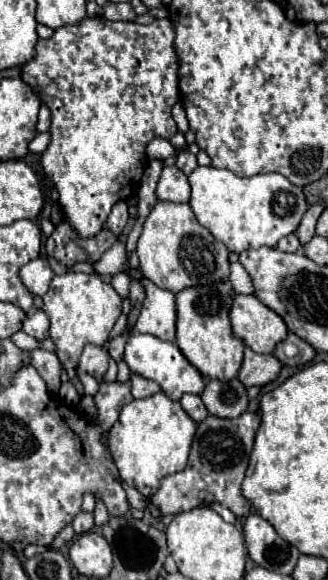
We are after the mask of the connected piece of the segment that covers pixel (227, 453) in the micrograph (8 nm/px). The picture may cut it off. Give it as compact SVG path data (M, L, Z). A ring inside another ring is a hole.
M244 412L238 418L214 418L208 416L198 424L188 466L192 474L172 474L160 482L158 492L150 498L162 514L180 514L196 506L220 502L230 508L238 518L250 514L250 502L242 496L240 486L248 468L248 454L252 452L254 436L260 426L260 416L254 412ZM220 476L220 478L216 478Z

